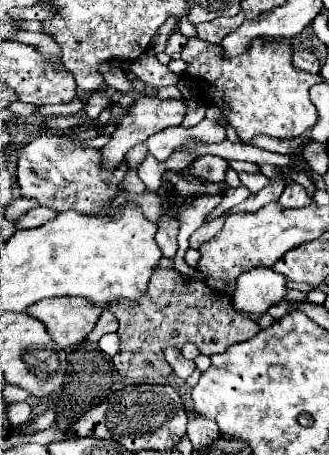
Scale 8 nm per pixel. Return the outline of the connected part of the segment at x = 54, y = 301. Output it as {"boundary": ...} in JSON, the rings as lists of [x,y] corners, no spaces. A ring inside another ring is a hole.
{"boundary":[[[46,298],[26,312],[44,322],[60,348],[68,348],[92,332],[102,308],[86,298]]]}

